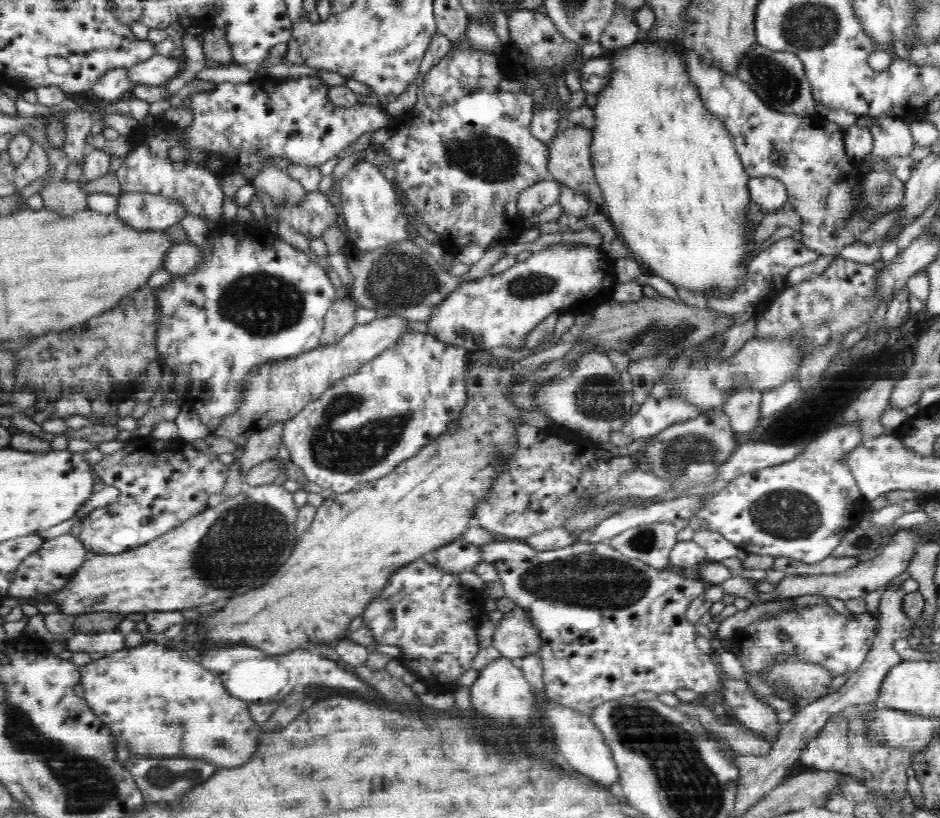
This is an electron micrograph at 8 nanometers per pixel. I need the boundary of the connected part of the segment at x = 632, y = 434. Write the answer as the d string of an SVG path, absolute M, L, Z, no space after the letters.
M648 397L641 405L635 407L634 414L624 420L622 428L618 431L634 441L644 440L682 418L692 418L699 413L696 409L684 405L684 401L672 400L670 397Z

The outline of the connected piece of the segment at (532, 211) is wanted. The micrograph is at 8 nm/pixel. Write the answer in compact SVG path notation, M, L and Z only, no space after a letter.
M555 181L538 182L519 193L516 205L522 220L535 219L545 208L557 204L561 185Z

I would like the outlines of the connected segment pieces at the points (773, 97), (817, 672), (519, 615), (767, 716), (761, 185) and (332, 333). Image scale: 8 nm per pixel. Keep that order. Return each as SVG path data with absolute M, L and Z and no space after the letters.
M755 42L742 52L734 68L734 74L736 78L747 82L752 90L774 110L791 111L794 114L814 117L816 102L812 94L813 88L809 83L804 63L796 54L784 50L770 50Z
M781 651L780 655L770 655L761 668L757 670L756 675L764 684L768 684L776 694L776 698L790 702L795 714L804 712L810 705L816 701L822 701L823 698L835 696L840 689L832 694L830 686L836 676L832 675L832 670L821 666L819 663L812 662L810 659L804 659L799 651Z
M516 607L508 612L504 612L502 619L497 624L494 623L494 634L492 634L492 648L495 648L502 657L512 660L520 660L531 653L538 653L541 648L540 637L536 636L536 631L532 629L528 622L528 615L524 610Z
M726 676L727 684L721 694L729 704L736 717L750 731L763 734L766 740L774 742L779 735L781 726L777 714L763 704L759 696L747 685Z
M751 177L748 186L752 201L765 214L780 209L788 201L784 184L777 181L776 178Z
M347 297L343 301L336 301L328 310L323 321L323 331L318 347L328 348L339 345L339 342L357 325L355 322L356 308L352 306L349 299L350 297Z

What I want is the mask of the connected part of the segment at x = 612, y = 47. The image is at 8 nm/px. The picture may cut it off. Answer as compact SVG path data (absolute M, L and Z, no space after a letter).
M618 8L610 25L604 29L599 43L603 56L612 56L638 42L638 25L632 19L634 13Z

